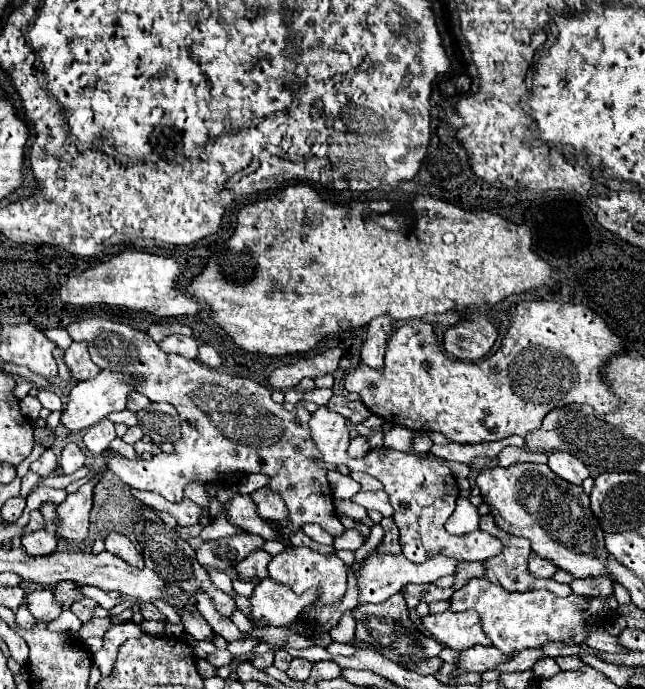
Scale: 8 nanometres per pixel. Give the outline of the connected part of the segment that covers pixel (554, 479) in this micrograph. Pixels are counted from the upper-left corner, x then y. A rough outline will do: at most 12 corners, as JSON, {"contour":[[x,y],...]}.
{"contour":[[542,463],[476,477],[496,525],[574,579],[610,577],[582,485]]}

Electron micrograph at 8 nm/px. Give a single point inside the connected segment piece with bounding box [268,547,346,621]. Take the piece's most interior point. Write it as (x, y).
(299, 568)

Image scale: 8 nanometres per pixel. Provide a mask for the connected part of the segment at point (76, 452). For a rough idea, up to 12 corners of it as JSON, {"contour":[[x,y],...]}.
{"contour":[[76,443],[64,447],[60,465],[66,475],[84,467],[84,453]]}

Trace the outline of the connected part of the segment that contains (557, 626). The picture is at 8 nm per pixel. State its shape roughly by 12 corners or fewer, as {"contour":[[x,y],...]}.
{"contour":[[474,577],[450,597],[494,647],[584,641],[606,623],[598,597],[510,593]]}

